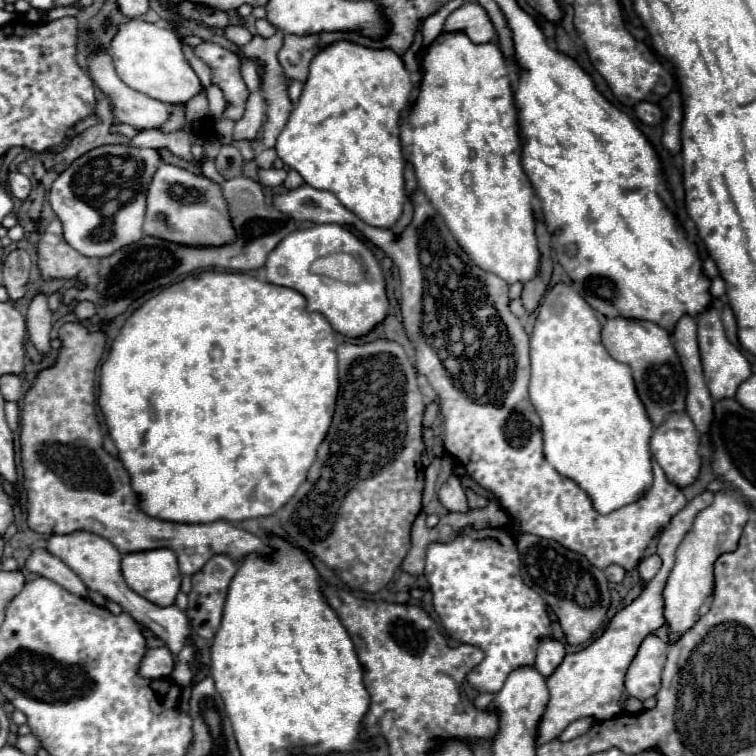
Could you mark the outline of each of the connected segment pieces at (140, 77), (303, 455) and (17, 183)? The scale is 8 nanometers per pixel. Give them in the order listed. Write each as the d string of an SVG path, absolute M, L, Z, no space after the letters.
M131 19L119 27L119 33L111 41L109 53L119 79L151 99L163 101L167 105L187 105L195 95L203 91L197 73L181 51L179 37L169 27Z
M201 271L175 285L162 288L147 299L121 327L117 339L111 345L109 357L100 367L97 386L98 406L105 415L105 423L119 451L119 459L129 471L131 487L143 513L177 523L211 523L219 519L235 523L273 515L281 505L285 505L295 495L295 489L305 481L307 471L315 461L317 447L321 445L331 425L339 389L335 349L335 331L331 329L329 321L321 313L309 313L301 293L259 281L247 273Z
M13 171L13 173L7 175L7 187L9 187L9 193L13 197L17 197L17 199L23 201L23 199L27 199L27 195L31 191L31 181L23 173Z

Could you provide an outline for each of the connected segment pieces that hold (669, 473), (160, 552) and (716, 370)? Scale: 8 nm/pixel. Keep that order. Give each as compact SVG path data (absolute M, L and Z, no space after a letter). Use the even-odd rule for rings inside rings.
M677 415L667 417L667 421L655 429L651 437L651 453L655 461L661 465L665 471L665 477L675 485L675 487L687 487L695 483L695 479L701 473L701 455L699 455L699 433L695 431L695 425L687 415Z
M151 549L123 555L123 577L127 585L155 605L171 605L181 585L177 557L171 549Z
M726 298L716 299L713 305L699 315L697 321L697 335L699 335L699 351L701 351L701 363L703 363L703 373L705 373L705 381L707 387L711 391L711 397L715 401L721 399L731 399L735 397L739 385L743 381L747 381L747 377L751 375L751 365L749 361L743 357L743 353L729 343L729 339L725 337L723 324L721 321L721 311L726 302Z

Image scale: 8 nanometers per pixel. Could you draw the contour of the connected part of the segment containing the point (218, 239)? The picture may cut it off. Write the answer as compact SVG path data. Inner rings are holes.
M167 163L157 169L147 193L143 231L149 237L159 237L187 247L223 247L231 245L237 237L221 185L207 179L205 175Z

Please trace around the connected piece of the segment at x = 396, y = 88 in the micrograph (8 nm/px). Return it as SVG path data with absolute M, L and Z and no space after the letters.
M335 41L319 49L313 57L303 93L277 137L275 151L285 165L301 173L307 185L331 191L365 223L375 227L393 227L405 203L405 161L399 143L399 121L401 113L409 105L411 89L411 73L393 49L367 49L353 41Z

